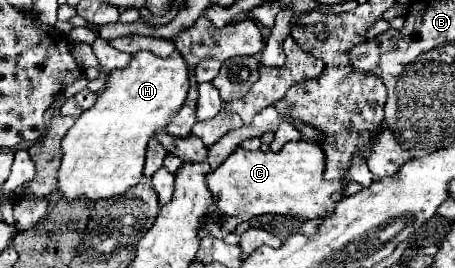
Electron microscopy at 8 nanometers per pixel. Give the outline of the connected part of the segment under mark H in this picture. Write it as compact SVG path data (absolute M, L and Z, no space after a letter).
M140 51L134 55L126 69L118 69L110 75L106 87L98 91L96 103L76 117L76 123L68 129L62 139L62 163L58 171L58 191L72 203L74 199L86 199L86 207L94 209L98 201L110 199L134 187L144 173L146 145L154 137L156 129L164 129L170 117L182 107L188 93L188 65L174 53L168 59L160 59L150 51Z

